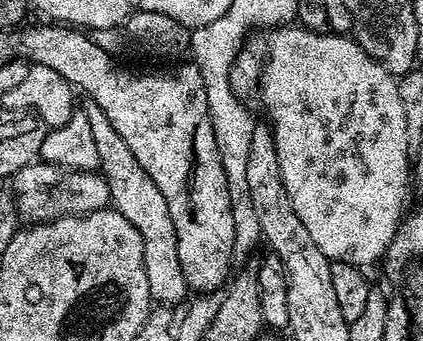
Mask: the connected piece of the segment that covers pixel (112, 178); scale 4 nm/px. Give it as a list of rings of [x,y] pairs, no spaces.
[[[87,99],[85,103],[88,126],[92,126],[92,138],[96,141],[98,168],[101,175],[105,176],[110,190],[110,204],[115,212],[124,214],[124,218],[128,218],[128,222],[132,222],[132,226],[136,226],[136,231],[140,234],[150,299],[162,306],[181,305],[187,299],[188,289],[184,270],[180,266],[176,226],[172,226],[172,214],[168,214],[168,202],[164,202],[160,186],[156,186],[156,182],[148,178],[148,170],[144,170],[140,162],[136,162],[136,154],[128,150],[128,142],[124,142],[124,138],[116,134],[112,122],[108,122],[108,114],[104,114],[104,110],[100,110],[94,100]]]

